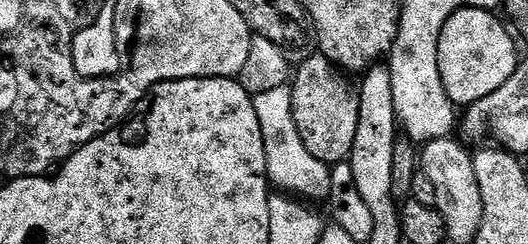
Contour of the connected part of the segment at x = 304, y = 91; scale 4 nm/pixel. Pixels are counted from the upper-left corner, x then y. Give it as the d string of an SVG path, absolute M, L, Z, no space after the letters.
M315 54L309 57L296 71L293 80L293 91L291 105L294 112L294 121L302 128L302 131L309 134L315 147L314 151L326 161L343 161L352 153L355 146L358 126L360 124L361 98L358 91L352 92L346 78L337 70L332 60L323 55Z

